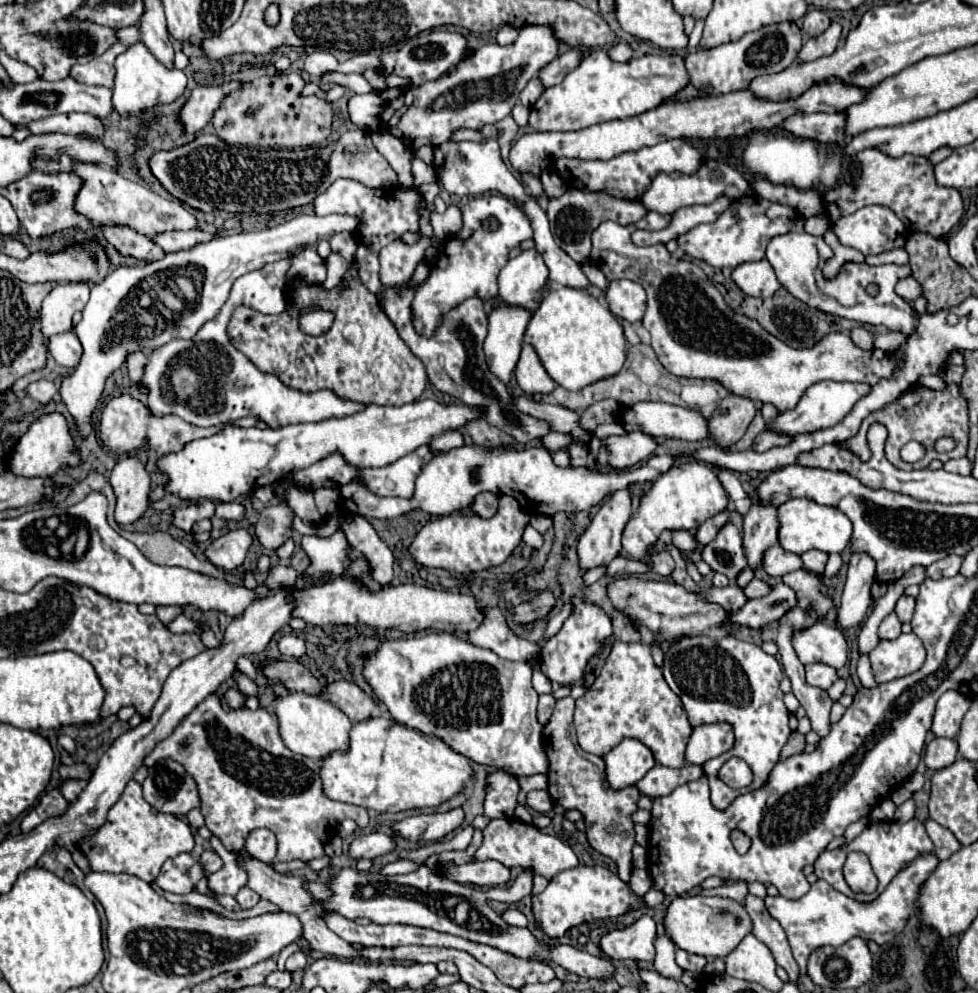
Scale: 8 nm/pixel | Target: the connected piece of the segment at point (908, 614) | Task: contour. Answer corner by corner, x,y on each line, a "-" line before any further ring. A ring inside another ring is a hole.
901,596
899,602
897,602
897,606
895,606
895,614
899,616
899,620
901,622
911,622
913,612
915,612
915,598

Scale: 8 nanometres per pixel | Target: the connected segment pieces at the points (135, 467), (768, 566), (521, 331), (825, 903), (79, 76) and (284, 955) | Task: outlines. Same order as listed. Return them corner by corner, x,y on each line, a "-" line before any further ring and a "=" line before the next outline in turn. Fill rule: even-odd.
137,454
123,456
115,464
109,482
117,496
115,522
117,524
135,522
149,508
147,504
149,474
145,470
145,464
139,460
=
775,544
765,550
761,566
769,576
783,576
787,572
803,568
803,562
797,554
791,554
787,550
783,550
779,544
=
505,304
493,308
489,316
489,334
485,338
483,348
489,370
503,384
509,384
515,372
529,318
531,314
527,310
=
931,854
917,856
893,882
887,886
887,890
873,900
871,904
859,904
841,892
833,890
825,880
817,880
811,884
811,890
801,900
787,900
783,896
767,896
765,906
773,918
779,920
779,924
785,928
789,944
793,948
793,956
799,964
801,976
807,976
807,956
819,948
819,946
841,946
849,938
859,936
863,940
875,940
877,944
885,944
889,936
897,936
907,924
911,912
915,910
915,898
919,894
919,886
927,880
927,876
937,868
939,858
=
117,42
113,44
101,58
93,58
93,62
87,62
83,66
73,66
71,70
71,76
77,80
77,82
83,82
83,84
93,84
93,86
107,86
107,88
113,88
113,82
115,82
115,58
119,54
123,54
129,46
125,46
123,42
=
291,944
291,946
285,947
279,955
275,958
277,962
277,969
279,971
285,970
285,962
288,959
288,957
297,952
297,950
303,950
299,944

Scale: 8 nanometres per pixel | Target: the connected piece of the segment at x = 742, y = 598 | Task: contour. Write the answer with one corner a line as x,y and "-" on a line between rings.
729,584
727,588
709,588
707,598
709,602
717,602
725,610
733,610
733,612
741,610
749,602
749,598
745,596
745,590
737,584

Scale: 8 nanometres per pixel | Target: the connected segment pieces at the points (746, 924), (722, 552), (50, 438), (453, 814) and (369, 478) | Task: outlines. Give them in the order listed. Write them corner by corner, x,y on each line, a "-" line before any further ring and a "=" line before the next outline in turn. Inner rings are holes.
687,896
687,898
675,898
669,904
667,914
665,914
665,930
681,950
699,954
711,960
711,958
729,956
741,944
741,940
747,934
751,934
753,922
745,906
731,898
=
733,524
725,526
725,530
721,530
721,534
717,534
713,542
703,546
701,556
715,572
725,574
731,582
735,582
739,572
747,568
743,540
=
61,414
41,416
37,422
31,424
27,434
15,444
9,456
9,472
23,476
23,478
49,478
63,466
77,466
81,460
73,452
73,440
67,428
67,422
=
453,808
449,812
435,812
435,814
419,814
405,818
393,826
395,834
415,840
415,842
437,842
445,834
457,830
463,824
463,812
=
419,446
413,450
413,454
407,454
405,458
399,458
397,462
383,466
383,468
363,468
361,470
361,482
369,486
379,496
401,496
411,498
413,496
413,482
425,462
433,458
433,452
429,446

